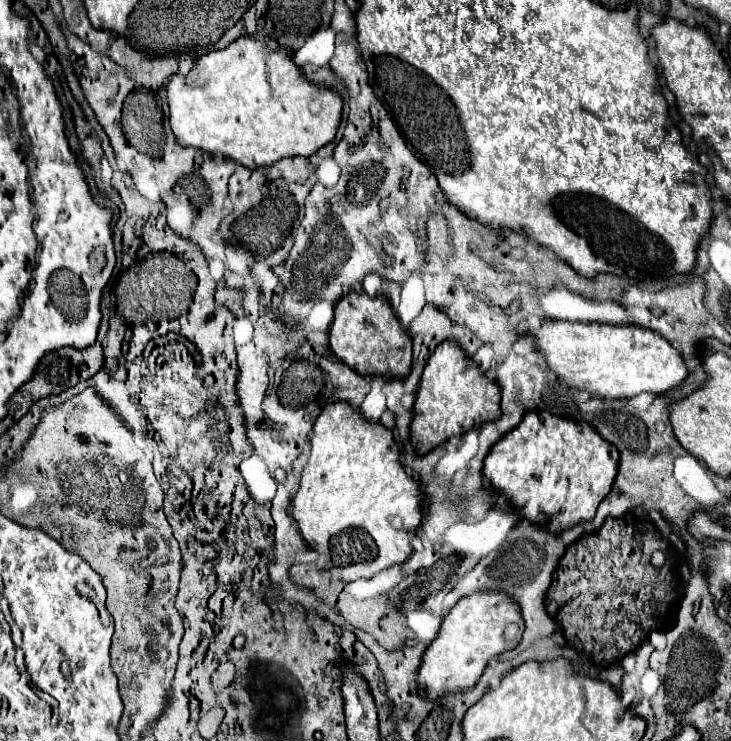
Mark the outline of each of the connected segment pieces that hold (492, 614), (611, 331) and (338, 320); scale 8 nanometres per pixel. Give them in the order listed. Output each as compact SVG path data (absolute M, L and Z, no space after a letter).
M494 590L474 592L454 604L444 616L438 638L428 646L418 672L418 684L426 698L436 700L444 692L464 692L482 676L490 658L512 650L522 640L524 620L520 604L512 596Z
M544 322L540 330L530 332L536 338L536 348L544 352L548 368L558 376L560 382L576 388L588 390L602 398L632 398L642 392L664 394L686 380L688 368L682 354L670 346L658 332L644 326L614 326L614 324L584 324L584 322Z
M352 290L340 298L330 326L330 348L362 376L406 376L412 368L412 338L402 328L390 302L380 294L370 298L364 292Z

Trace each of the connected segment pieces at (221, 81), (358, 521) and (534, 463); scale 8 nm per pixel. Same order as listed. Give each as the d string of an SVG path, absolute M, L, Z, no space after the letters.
M254 36L238 38L222 50L206 52L186 76L172 76L166 92L170 126L182 146L222 154L250 170L270 166L286 156L312 156L318 148L334 140L344 106L338 92L304 78L304 72L292 62L292 52L282 52L278 42L258 42Z
M332 402L326 404L318 416L310 446L312 452L292 502L292 516L312 550L318 554L332 554L332 558L326 558L326 568L342 582L352 582L356 578L372 578L384 568L408 560L412 554L410 542L422 522L426 494L422 492L420 482L404 472L400 462L400 448L392 430L380 422L366 420L360 410L350 408L346 402Z
M536 410L526 412L522 422L500 442L496 442L484 460L484 476L492 482L494 490L508 496L512 506L520 512L520 516L528 518L534 524L546 528L550 526L552 532L574 526L580 520L590 520L596 514L598 504L610 492L616 474L618 448L614 448L614 444L602 440L598 432L588 424L578 424L574 420L566 420Z

